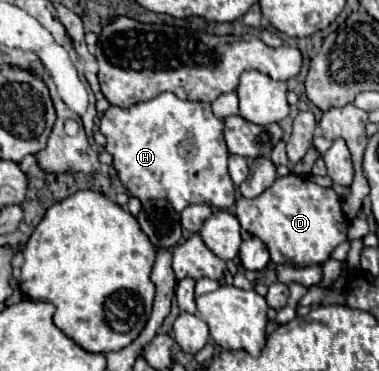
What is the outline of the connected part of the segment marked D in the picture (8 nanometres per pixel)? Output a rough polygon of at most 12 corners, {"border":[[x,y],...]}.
{"border":[[296,174],[236,202],[276,264],[326,262],[346,242],[340,196]]}

